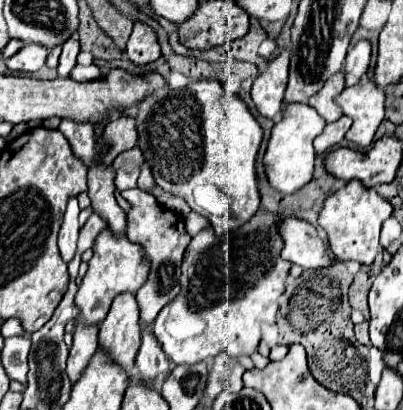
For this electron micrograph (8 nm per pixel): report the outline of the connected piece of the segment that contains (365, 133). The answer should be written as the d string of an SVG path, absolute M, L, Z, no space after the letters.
M363 76L355 86L345 88L335 102L341 106L343 114L353 120L345 138L367 148L385 118L385 92L373 80Z

